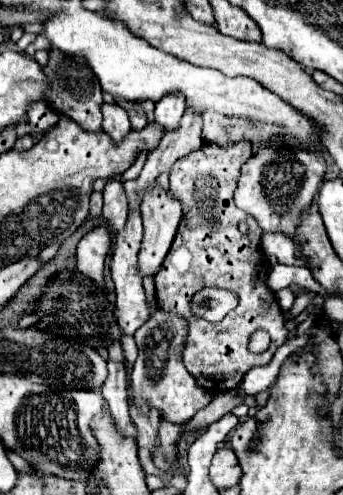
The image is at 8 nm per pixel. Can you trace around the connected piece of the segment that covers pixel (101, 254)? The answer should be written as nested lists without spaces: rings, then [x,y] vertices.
[[[95,228],[77,244],[77,268],[103,286],[105,256],[113,244],[113,236],[107,228]]]

